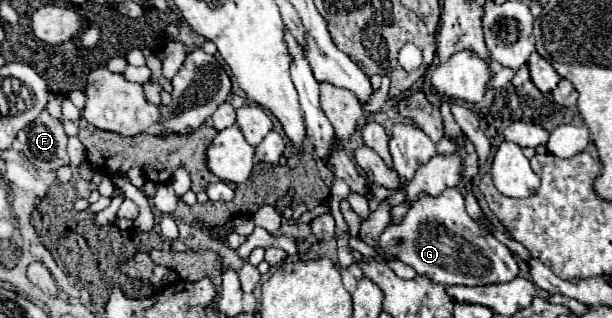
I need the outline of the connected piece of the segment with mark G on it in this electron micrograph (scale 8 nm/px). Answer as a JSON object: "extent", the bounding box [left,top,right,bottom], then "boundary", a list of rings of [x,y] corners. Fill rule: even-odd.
{"extent":[379,188,519,286],"boundary":[[[447,188],[439,196],[421,196],[415,204],[411,204],[407,216],[399,226],[387,226],[379,236],[379,244],[401,262],[411,266],[419,276],[429,278],[435,284],[443,286],[481,286],[495,282],[509,282],[519,274],[519,266],[515,256],[509,252],[505,244],[501,244],[493,234],[485,232],[477,222],[473,222],[465,212],[463,194],[457,188]],[[431,226],[443,226],[445,232],[427,232]],[[449,234],[467,240],[471,246],[471,254],[479,258],[465,258],[459,250],[459,258],[455,258],[455,242],[449,242]]]}

